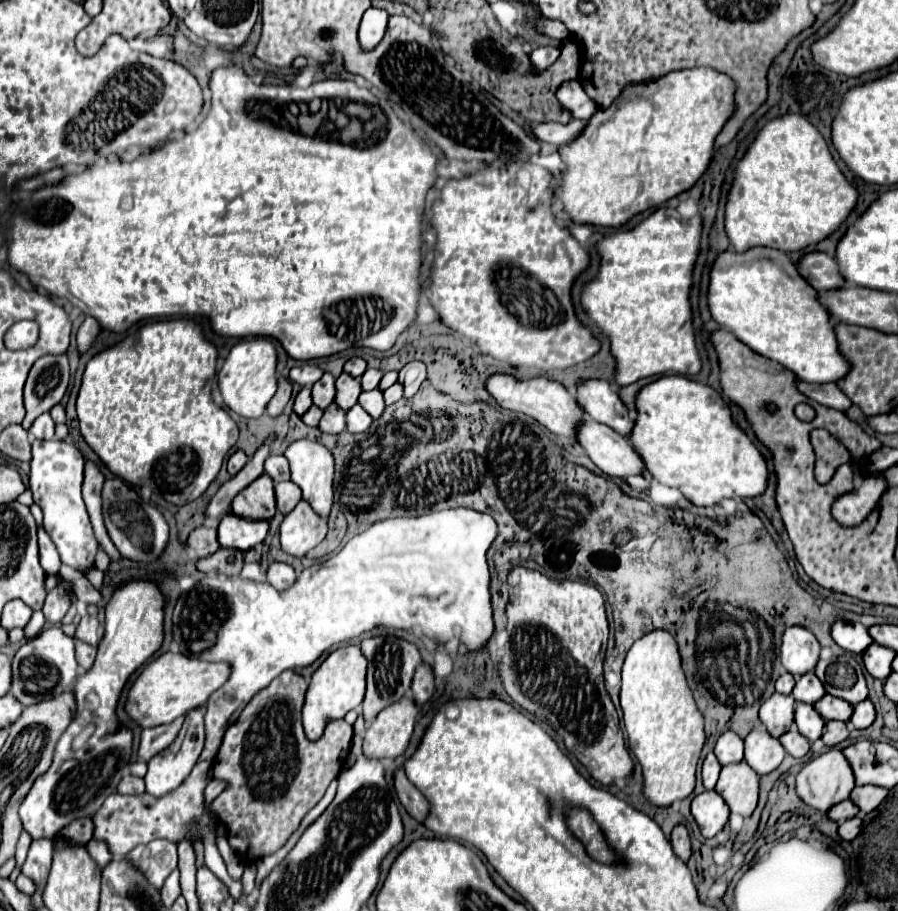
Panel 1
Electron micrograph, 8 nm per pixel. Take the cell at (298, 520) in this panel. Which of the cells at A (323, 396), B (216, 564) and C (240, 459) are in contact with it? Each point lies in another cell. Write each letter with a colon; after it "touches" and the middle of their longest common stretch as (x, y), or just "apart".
A: apart
B: apart
C: apart

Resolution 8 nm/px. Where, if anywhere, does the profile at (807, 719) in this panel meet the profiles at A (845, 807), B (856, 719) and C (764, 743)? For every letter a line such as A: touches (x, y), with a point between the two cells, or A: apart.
A: apart
B: apart
C: apart

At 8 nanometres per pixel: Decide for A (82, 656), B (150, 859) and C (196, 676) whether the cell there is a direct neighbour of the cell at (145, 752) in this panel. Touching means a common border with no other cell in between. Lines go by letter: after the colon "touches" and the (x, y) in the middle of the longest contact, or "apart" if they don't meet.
A: apart
B: apart
C: touches (163, 724)

